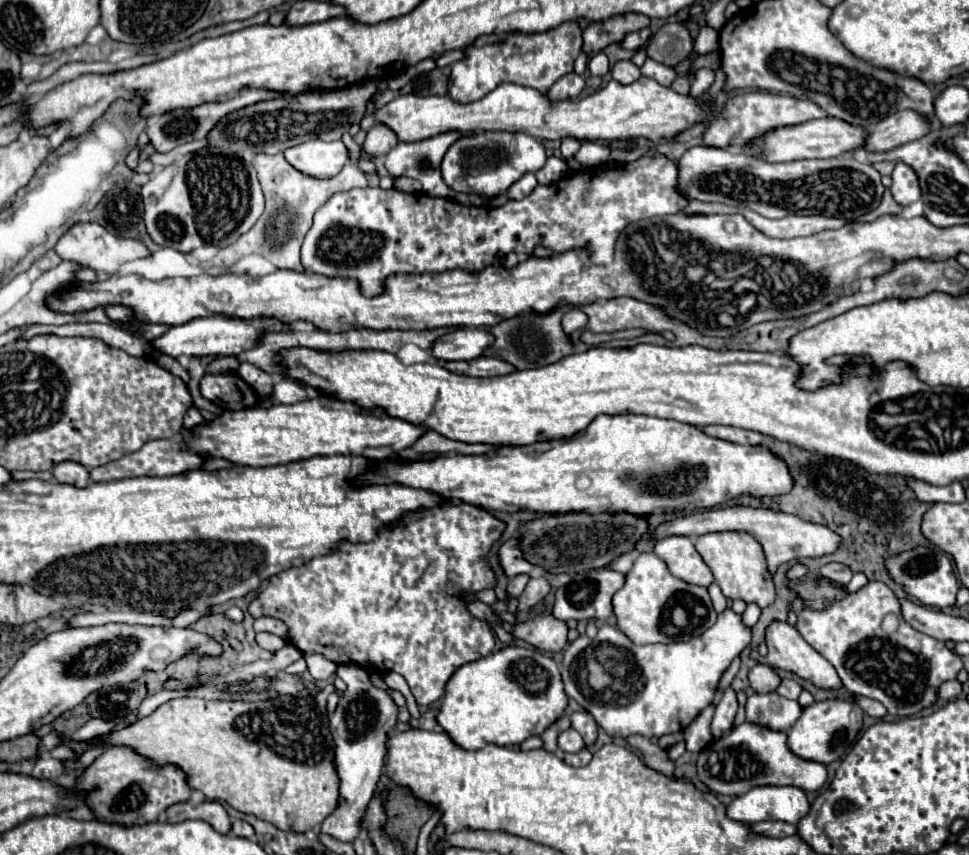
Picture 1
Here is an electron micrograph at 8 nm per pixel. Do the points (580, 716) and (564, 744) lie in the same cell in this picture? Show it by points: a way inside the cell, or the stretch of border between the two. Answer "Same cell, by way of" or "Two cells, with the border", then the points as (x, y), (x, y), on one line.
Two cells, with the border (571, 728), (575, 729), (575, 731), (578, 731), (580, 733), (582, 740), (585, 742), (586, 748)

